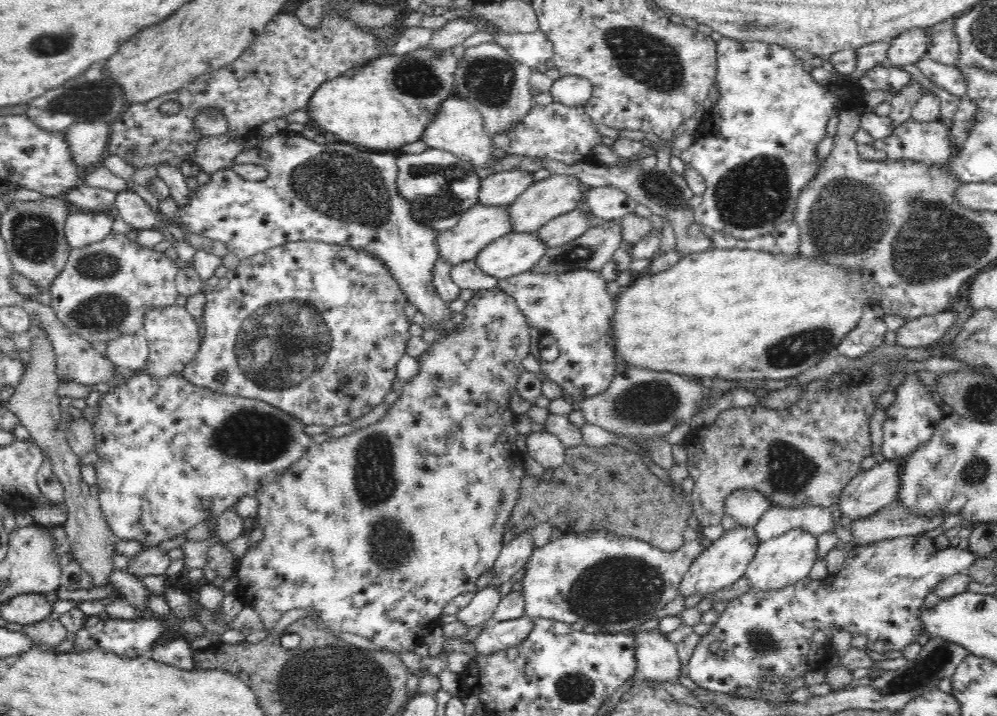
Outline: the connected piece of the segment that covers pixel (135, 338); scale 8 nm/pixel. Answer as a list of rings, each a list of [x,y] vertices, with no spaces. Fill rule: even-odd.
[[[141,329],[106,343],[105,355],[120,368],[140,371],[146,366],[149,346],[145,332]]]

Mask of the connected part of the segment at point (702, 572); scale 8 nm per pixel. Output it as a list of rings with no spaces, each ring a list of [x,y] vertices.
[[[741,525],[734,530],[724,531],[722,536],[712,541],[711,545],[705,548],[690,565],[682,580],[679,596],[687,599],[699,594],[704,598],[704,596],[710,596],[723,588],[732,586],[746,574],[748,564],[756,556],[756,550],[761,543],[756,536],[754,529]]]

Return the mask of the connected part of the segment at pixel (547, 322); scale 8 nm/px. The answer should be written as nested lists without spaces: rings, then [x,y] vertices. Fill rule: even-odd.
[[[530,269],[505,279],[498,286],[514,298],[530,325],[530,352],[540,362],[542,372],[570,395],[591,397],[603,393],[616,372],[613,343],[615,301],[606,291],[608,281],[601,271],[574,269],[568,272],[537,273]],[[541,336],[553,336],[559,356],[553,362],[540,357]]]

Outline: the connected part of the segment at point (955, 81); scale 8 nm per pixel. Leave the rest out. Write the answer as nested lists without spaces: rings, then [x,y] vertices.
[[[927,54],[915,65],[929,78],[932,83],[944,88],[948,93],[963,98],[966,94],[966,85],[963,74],[957,65],[945,65],[934,61]]]

